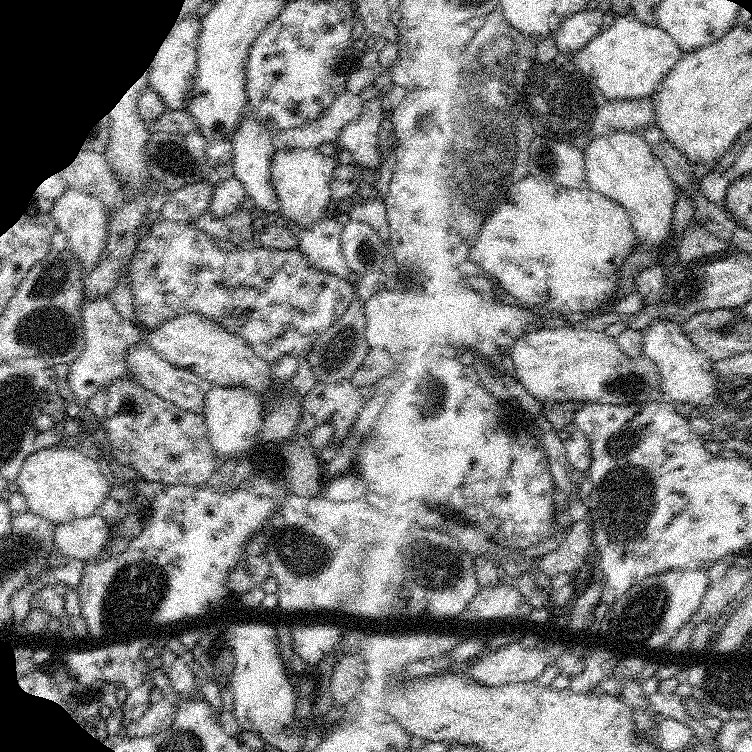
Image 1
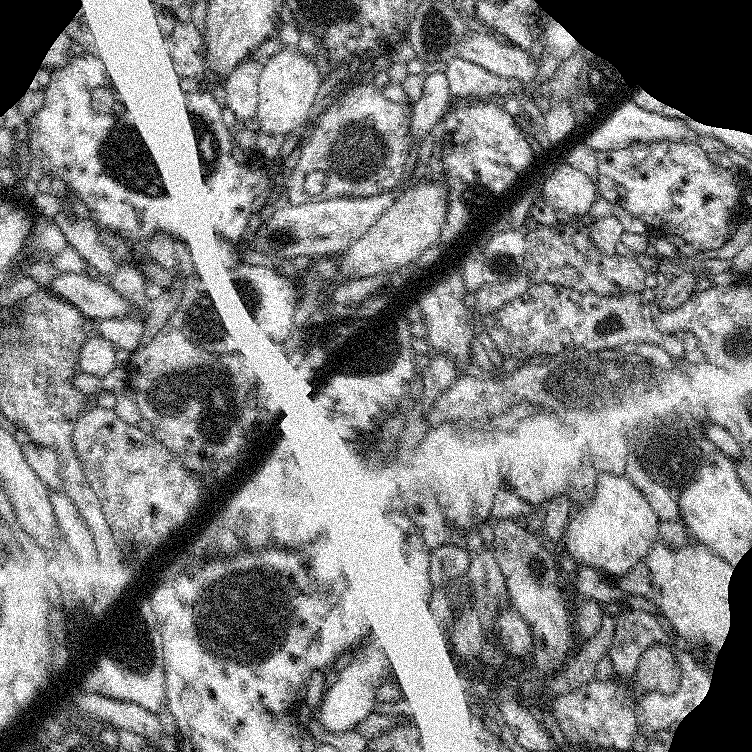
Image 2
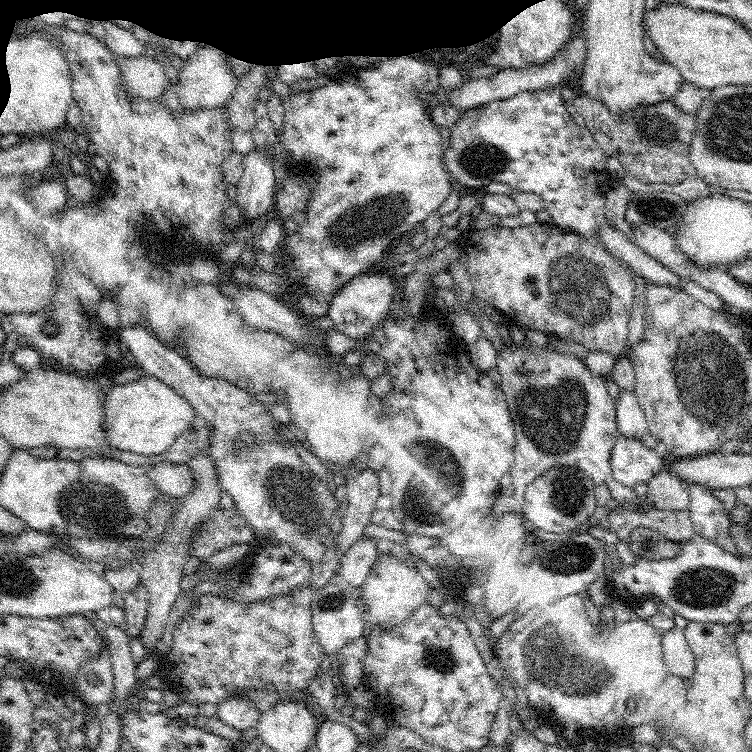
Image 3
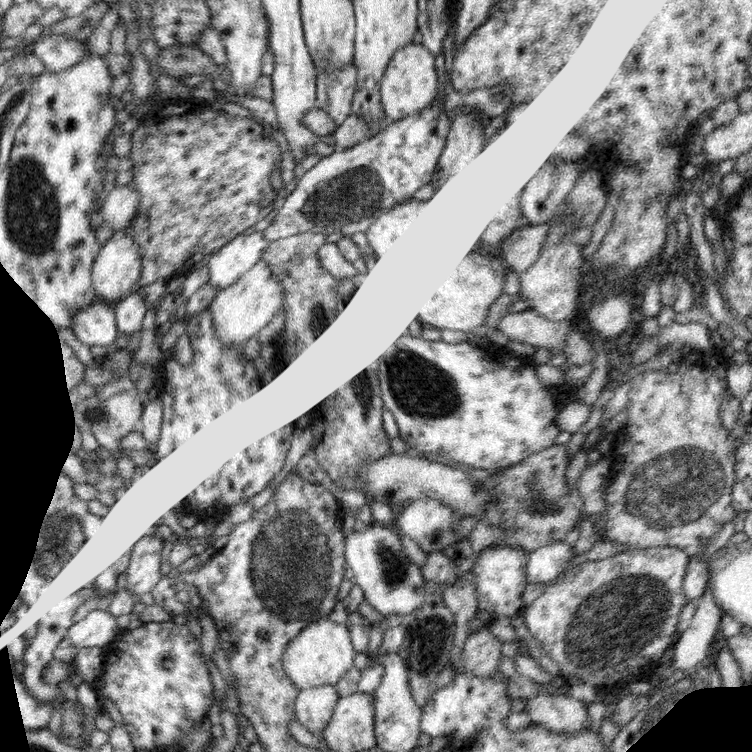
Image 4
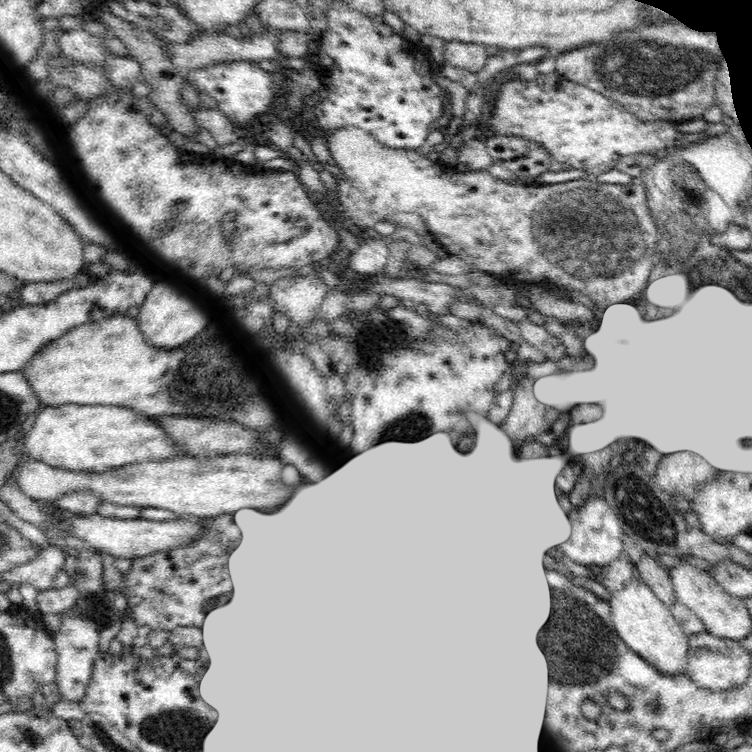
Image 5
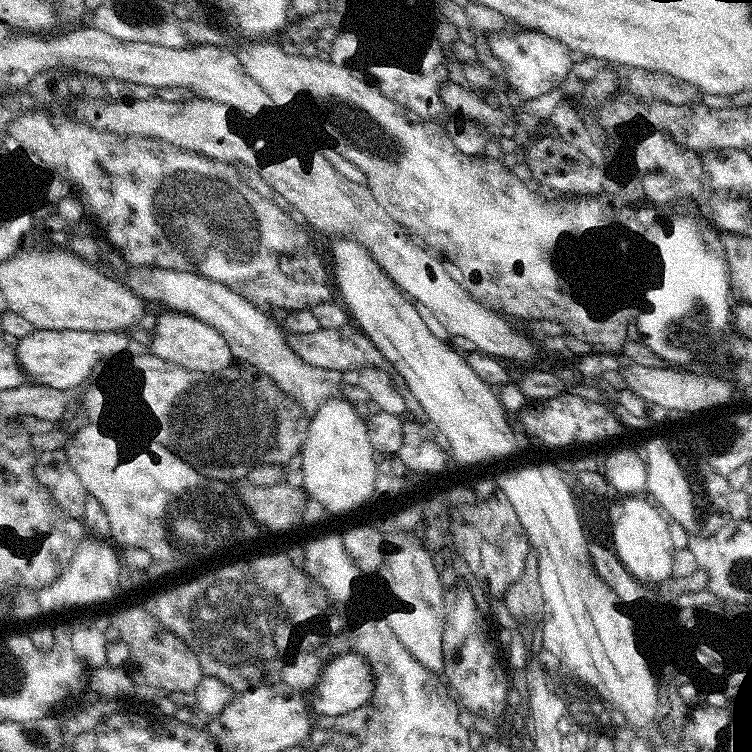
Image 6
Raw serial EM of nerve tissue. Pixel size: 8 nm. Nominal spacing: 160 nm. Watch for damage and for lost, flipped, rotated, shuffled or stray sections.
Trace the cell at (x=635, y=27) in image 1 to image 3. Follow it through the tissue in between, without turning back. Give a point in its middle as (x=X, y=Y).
(x=30, y=488)

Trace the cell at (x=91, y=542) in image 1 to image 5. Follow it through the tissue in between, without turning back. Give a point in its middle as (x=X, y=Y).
(x=720, y=665)

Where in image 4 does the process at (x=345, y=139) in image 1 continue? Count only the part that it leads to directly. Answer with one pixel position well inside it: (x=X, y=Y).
(x=118, y=207)

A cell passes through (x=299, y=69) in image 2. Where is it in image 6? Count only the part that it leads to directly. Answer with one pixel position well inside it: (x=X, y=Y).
(x=642, y=541)

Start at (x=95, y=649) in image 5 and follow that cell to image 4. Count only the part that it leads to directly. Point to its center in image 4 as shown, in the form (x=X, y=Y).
(x=59, y=52)

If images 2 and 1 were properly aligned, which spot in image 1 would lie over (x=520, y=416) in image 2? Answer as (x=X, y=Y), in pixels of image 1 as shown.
(x=498, y=258)

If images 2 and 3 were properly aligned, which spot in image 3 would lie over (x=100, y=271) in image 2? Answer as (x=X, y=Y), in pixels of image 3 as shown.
(x=682, y=487)

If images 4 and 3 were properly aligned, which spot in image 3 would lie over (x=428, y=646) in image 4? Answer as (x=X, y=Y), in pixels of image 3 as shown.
(x=656, y=547)

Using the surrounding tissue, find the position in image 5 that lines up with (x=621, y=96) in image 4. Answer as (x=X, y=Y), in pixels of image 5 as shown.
(x=138, y=209)

